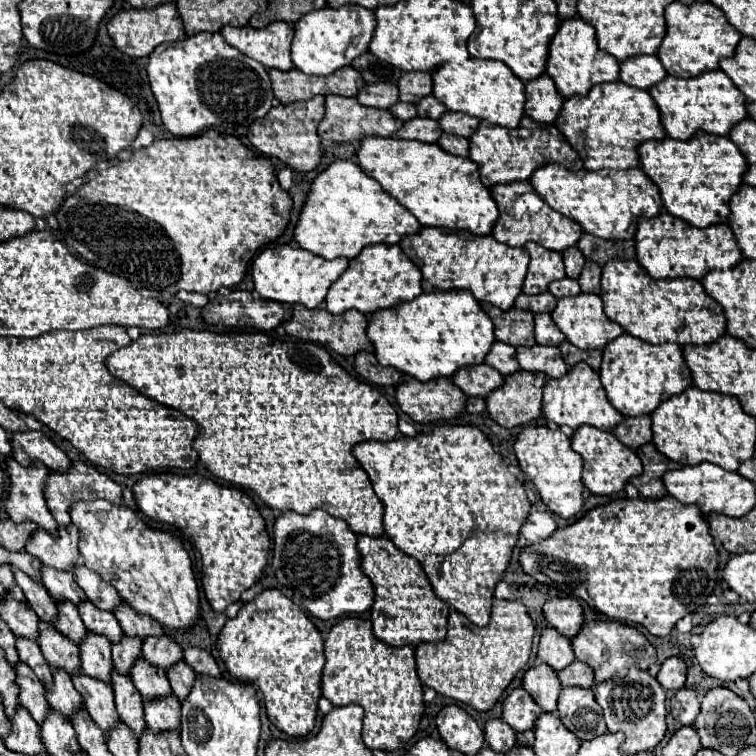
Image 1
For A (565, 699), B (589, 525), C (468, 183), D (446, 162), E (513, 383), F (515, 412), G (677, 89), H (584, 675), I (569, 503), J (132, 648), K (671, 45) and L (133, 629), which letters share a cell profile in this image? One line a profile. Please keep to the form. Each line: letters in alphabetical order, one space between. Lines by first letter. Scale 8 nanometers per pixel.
A
B
C D
E F
G
H
I
J
K
L

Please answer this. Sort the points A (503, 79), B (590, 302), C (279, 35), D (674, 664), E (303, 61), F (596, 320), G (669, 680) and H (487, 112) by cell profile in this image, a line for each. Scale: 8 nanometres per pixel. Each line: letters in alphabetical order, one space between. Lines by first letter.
A H
B F
C
D G
E

